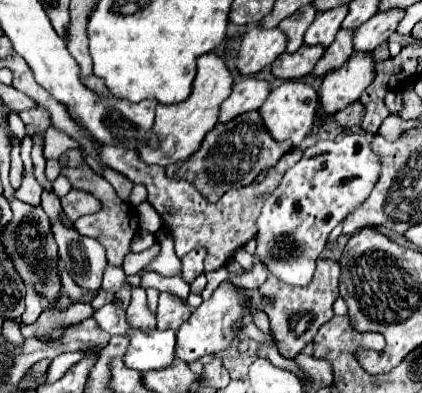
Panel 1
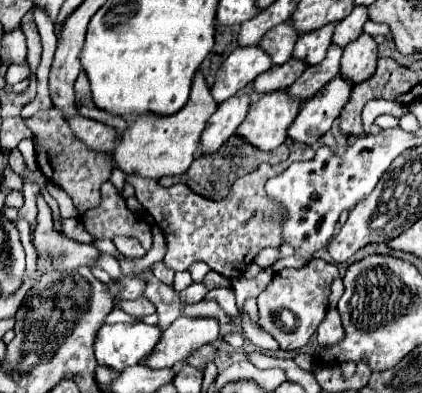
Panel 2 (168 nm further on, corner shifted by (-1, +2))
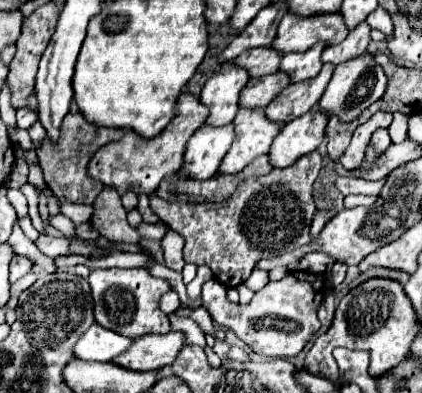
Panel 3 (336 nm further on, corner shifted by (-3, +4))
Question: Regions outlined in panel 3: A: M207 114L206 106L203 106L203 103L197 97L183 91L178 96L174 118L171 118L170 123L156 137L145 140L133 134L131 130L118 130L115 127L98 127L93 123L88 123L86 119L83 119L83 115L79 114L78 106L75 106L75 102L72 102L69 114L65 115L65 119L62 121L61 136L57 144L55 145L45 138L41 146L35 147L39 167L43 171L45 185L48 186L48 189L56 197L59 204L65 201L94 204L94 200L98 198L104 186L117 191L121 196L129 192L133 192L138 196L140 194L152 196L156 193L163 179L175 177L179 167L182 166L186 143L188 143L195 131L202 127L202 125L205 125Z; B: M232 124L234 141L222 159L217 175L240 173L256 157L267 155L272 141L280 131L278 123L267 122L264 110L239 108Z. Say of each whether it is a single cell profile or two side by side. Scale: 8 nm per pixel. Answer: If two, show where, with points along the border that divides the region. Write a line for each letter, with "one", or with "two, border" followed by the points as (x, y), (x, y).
A: two, border (125, 130), (121, 137), (106, 143), (86, 164), (86, 172), (103, 186)
B: one

